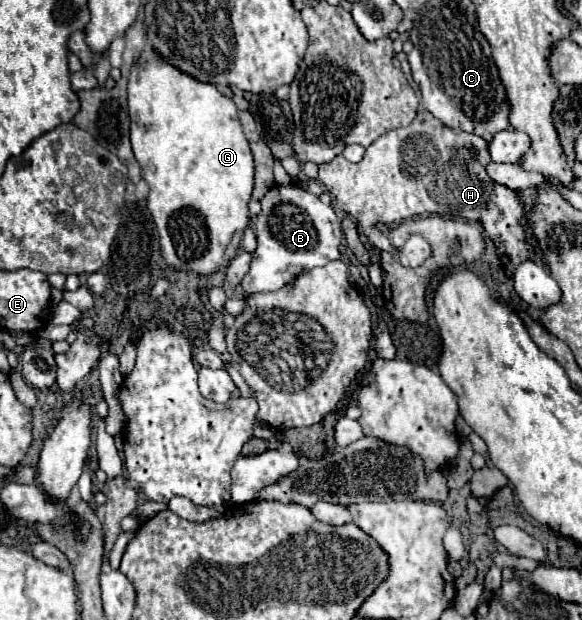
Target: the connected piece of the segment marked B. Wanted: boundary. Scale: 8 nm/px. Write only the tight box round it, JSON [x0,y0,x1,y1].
[240,185,340,293]

